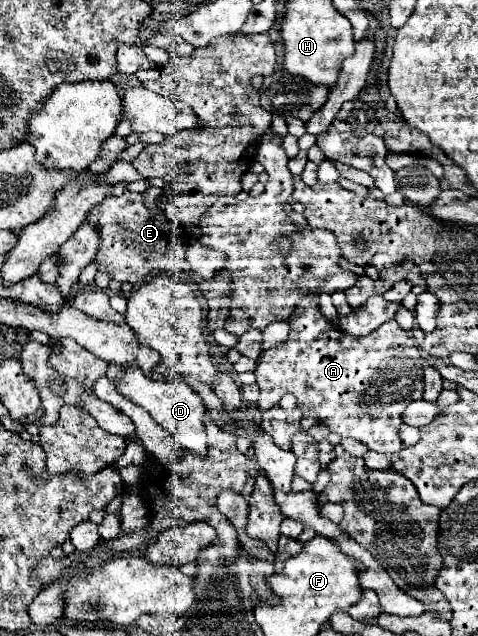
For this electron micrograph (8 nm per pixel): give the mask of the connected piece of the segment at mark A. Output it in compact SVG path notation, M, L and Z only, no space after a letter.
M306 296L290 316L290 334L276 348L264 350L258 358L256 384L260 388L258 406L262 410L272 408L284 394L294 394L298 398L298 408L304 414L316 414L318 424L330 428L330 432L340 434L342 438L354 438L366 444L374 452L398 452L404 448L398 432L402 422L402 412L408 402L422 398L424 378L422 366L424 358L414 346L410 332L402 330L396 320L384 322L368 336L350 336L338 326L330 324L318 310L318 296Z

